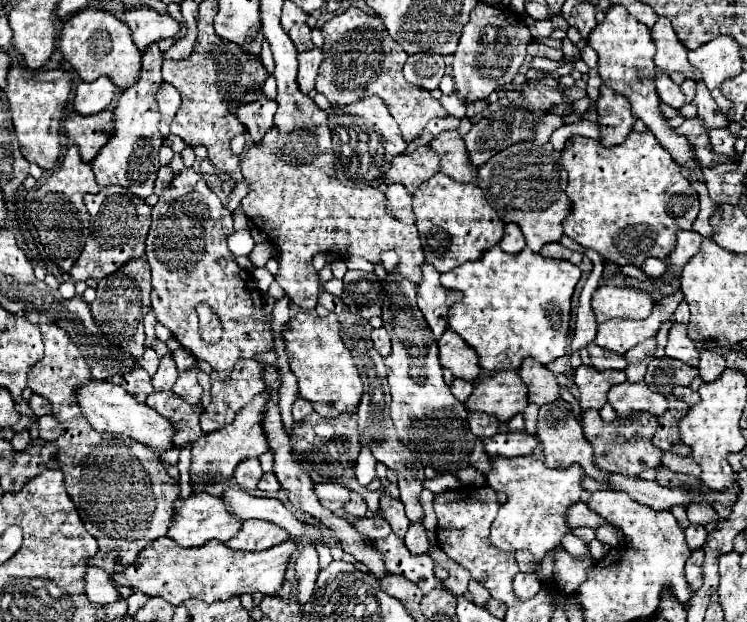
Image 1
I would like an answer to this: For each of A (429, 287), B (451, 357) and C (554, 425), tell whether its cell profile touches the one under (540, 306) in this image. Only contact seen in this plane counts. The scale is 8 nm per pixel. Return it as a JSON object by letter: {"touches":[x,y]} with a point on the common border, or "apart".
{"A":{"touches":[450,290]},"B":{"touches":[468,346]},"C":"apart"}

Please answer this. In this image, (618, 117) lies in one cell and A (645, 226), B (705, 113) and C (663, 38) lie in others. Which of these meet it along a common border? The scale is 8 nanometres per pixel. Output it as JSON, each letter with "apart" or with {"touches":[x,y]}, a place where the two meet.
{"A":{"touches":[615,144]},"B":"apart","C":"apart"}

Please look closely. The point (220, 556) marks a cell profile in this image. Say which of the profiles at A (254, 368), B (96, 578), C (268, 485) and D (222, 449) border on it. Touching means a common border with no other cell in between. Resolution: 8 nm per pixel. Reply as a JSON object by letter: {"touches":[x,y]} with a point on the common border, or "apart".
{"A":"apart","B":{"touches":[112,582]},"C":"apart","D":"apart"}

